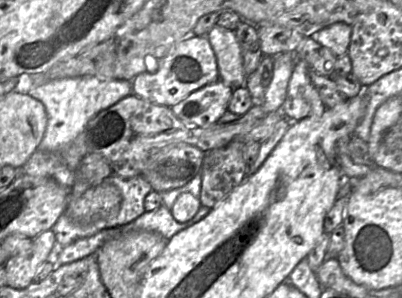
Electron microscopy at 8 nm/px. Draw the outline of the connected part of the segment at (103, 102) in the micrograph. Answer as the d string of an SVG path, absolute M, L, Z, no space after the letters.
M85 76L51 80L30 88L28 94L42 102L48 116L44 137L37 149L56 150L74 141L99 112L132 95L133 88L132 80L106 80Z

